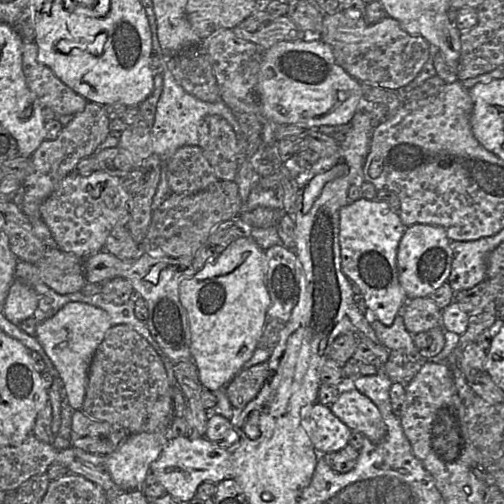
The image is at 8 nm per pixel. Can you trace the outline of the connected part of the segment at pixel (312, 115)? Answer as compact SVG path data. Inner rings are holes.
M321 39L279 41L263 51L262 61L258 74L258 97L261 105L261 116L278 125L296 124L305 128L319 128L320 126L337 126L350 122L361 103L361 82L353 78L338 62L332 48Z

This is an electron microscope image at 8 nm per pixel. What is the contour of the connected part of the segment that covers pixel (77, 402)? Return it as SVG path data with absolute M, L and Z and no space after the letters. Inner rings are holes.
M84 302L66 303L57 313L36 327L35 337L59 372L69 405L74 410L82 408L90 364L96 349L111 327L110 316L106 311Z

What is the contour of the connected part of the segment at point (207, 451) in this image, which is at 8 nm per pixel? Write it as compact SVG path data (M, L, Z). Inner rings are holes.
M185 436L168 440L149 469L163 485L166 493L178 503L190 501L203 482L217 484L222 480L232 479L232 470L232 454L227 450L217 447L205 437L190 440Z

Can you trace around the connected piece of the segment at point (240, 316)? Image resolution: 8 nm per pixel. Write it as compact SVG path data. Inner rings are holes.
M240 237L215 261L207 262L193 277L179 284L179 299L190 327L191 359L198 368L201 384L211 392L227 386L258 348L271 302L266 272L264 250L251 237Z

